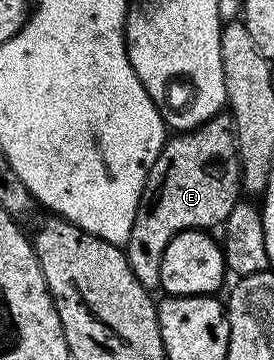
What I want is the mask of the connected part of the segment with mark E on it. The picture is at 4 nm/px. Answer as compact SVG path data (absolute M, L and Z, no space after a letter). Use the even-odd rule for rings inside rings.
M228 114L216 115L194 131L174 134L149 171L131 237L123 244L131 273L144 287L160 288L161 258L170 241L184 231L220 228L242 195L237 134Z

